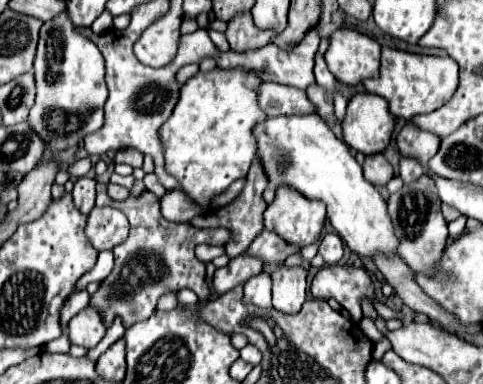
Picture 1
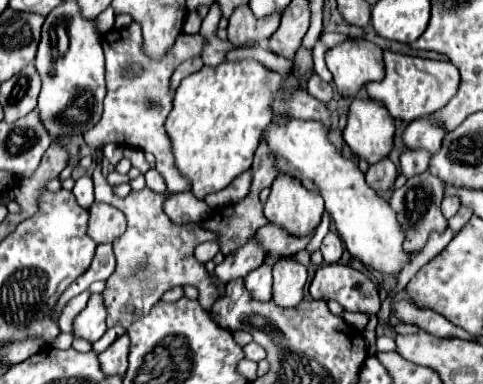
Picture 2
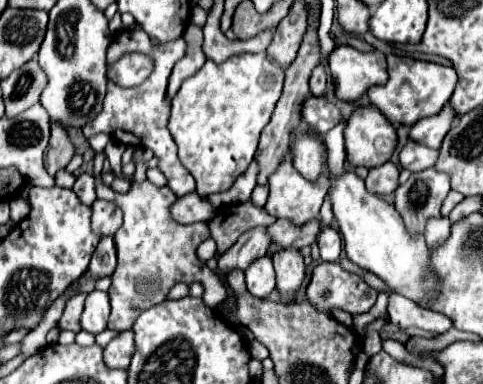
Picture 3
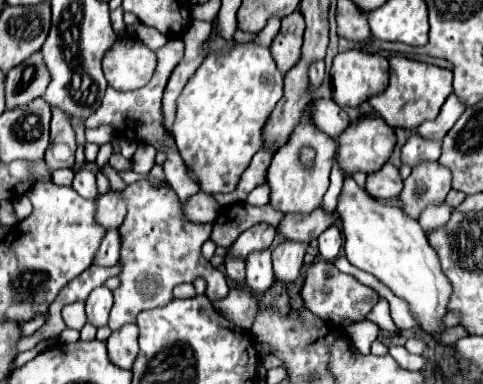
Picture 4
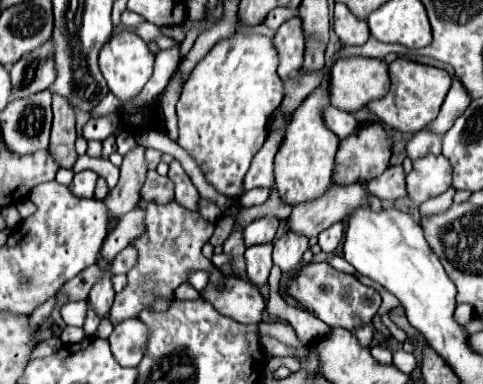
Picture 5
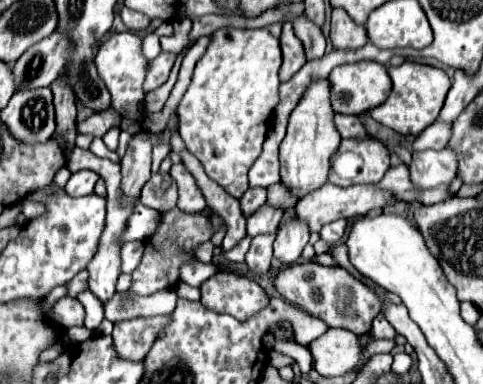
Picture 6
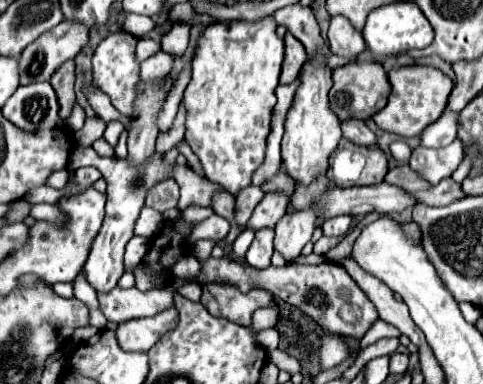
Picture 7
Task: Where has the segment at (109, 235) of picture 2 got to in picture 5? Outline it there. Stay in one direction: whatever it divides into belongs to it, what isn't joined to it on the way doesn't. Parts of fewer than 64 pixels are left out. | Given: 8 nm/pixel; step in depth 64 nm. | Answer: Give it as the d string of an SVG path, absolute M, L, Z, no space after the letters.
M136 146L124 156L124 162L120 166L120 182L104 198L110 216L122 218L126 212L130 212L138 204L140 188L144 186L146 172L148 172L144 152L146 152L144 146Z

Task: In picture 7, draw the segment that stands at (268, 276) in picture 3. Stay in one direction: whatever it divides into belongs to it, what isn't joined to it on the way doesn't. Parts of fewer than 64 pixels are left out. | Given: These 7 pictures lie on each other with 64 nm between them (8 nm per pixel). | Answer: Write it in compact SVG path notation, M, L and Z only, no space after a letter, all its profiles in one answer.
M260 228L260 232L256 232L256 236L254 236L254 240L246 252L246 262L254 268L268 268L272 252L274 252L272 240L274 240L274 230L272 228Z

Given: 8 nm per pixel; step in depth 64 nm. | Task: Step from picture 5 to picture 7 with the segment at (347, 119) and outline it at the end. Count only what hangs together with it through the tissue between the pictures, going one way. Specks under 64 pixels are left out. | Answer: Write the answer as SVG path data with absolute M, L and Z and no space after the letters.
M346 120L342 122L342 134L350 142L358 146L376 146L376 134L362 120Z

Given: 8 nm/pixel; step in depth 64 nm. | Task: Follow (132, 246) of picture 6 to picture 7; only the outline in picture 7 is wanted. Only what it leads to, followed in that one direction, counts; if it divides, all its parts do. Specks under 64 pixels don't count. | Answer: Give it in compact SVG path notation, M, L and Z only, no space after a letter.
M134 236L128 244L126 244L126 270L130 270L132 266L138 266L140 260L144 258L144 254L148 252L150 248L150 242L152 238L144 238L144 236Z

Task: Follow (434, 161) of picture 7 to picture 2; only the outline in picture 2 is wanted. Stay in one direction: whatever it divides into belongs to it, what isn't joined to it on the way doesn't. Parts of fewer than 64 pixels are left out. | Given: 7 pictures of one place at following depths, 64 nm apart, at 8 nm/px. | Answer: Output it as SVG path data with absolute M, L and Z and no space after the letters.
M424 172L420 176L414 176L414 178L408 178L408 182L394 190L392 198L390 198L390 206L394 208L394 212L398 214L398 220L406 232L406 250L410 250L412 254L420 252L428 240L428 234L432 230L444 230L446 228L446 218L442 216L440 212L440 202L444 198L444 182L436 176L432 176L430 172Z

